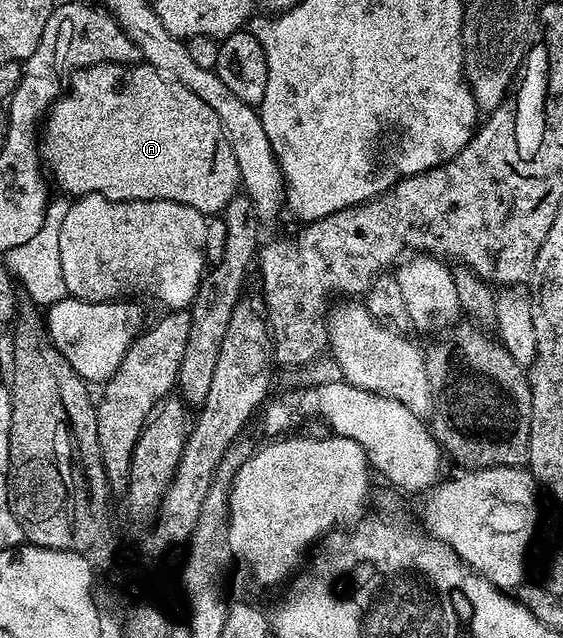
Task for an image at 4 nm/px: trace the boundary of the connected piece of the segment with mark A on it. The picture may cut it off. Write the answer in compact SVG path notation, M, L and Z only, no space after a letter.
M114 62L90 64L88 68L80 68L74 73L74 75L72 75L75 76L72 78L72 80L70 77L69 87L66 89L66 91L64 91L63 95L60 96L59 99L51 105L51 110L47 113L45 117L45 123L41 128L41 160L45 165L46 171L49 173L53 184L53 179L55 179L56 186L59 187L61 191L68 192L68 197L71 198L88 196L89 194L96 192L97 194L101 194L110 200L172 200L173 202L181 202L185 206L193 206L193 210L197 210L198 212L202 212L204 214L212 214L211 212L216 212L216 214L222 213L224 209L226 209L226 206L231 201L231 199L234 198L234 196L236 196L240 191L241 181L239 179L239 167L237 166L237 158L233 158L233 150L230 148L230 146L227 145L226 139L224 139L224 137L221 135L221 129L219 126L219 119L217 118L217 114L213 114L213 110L209 110L209 106L205 106L205 102L201 102L201 98L197 98L197 94L193 94L193 90L185 90L185 86L181 86L172 80L166 80L164 76L159 76L157 74L157 70L153 70L145 63L140 62L134 66L128 67L126 69L127 77L125 77L123 81L115 80L118 78L119 72L121 72L120 65Z

